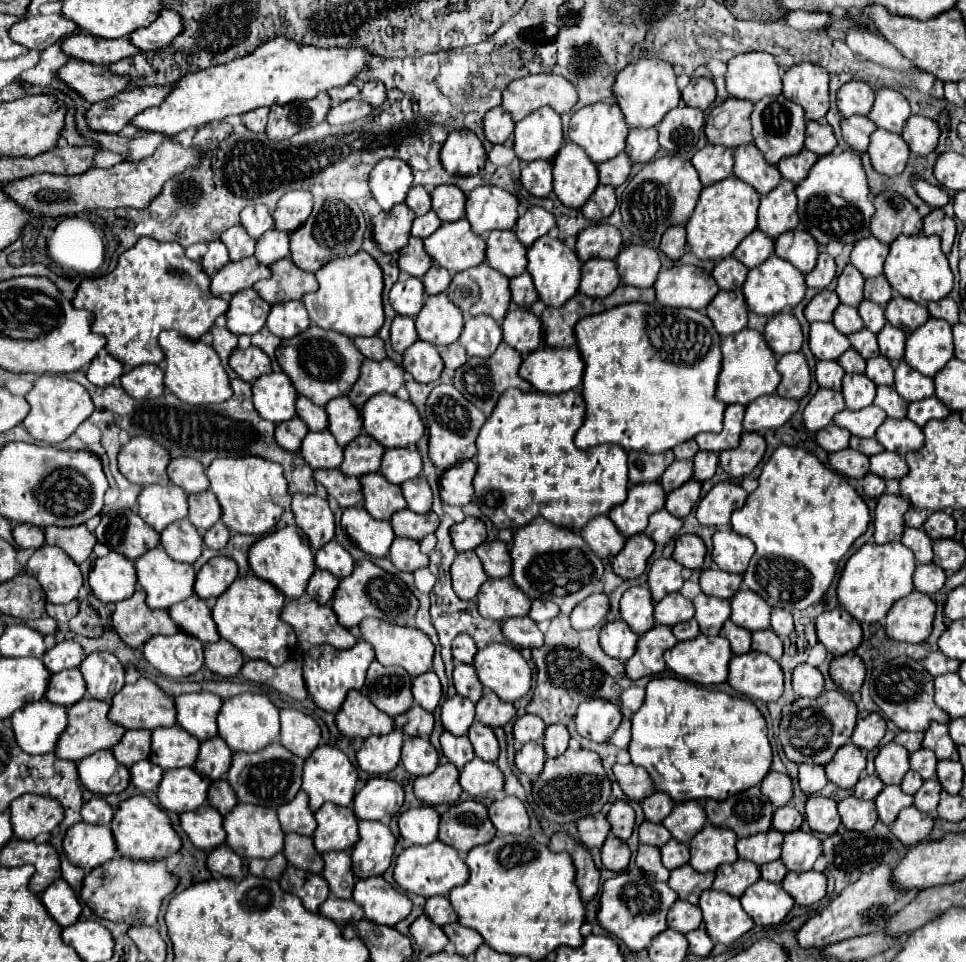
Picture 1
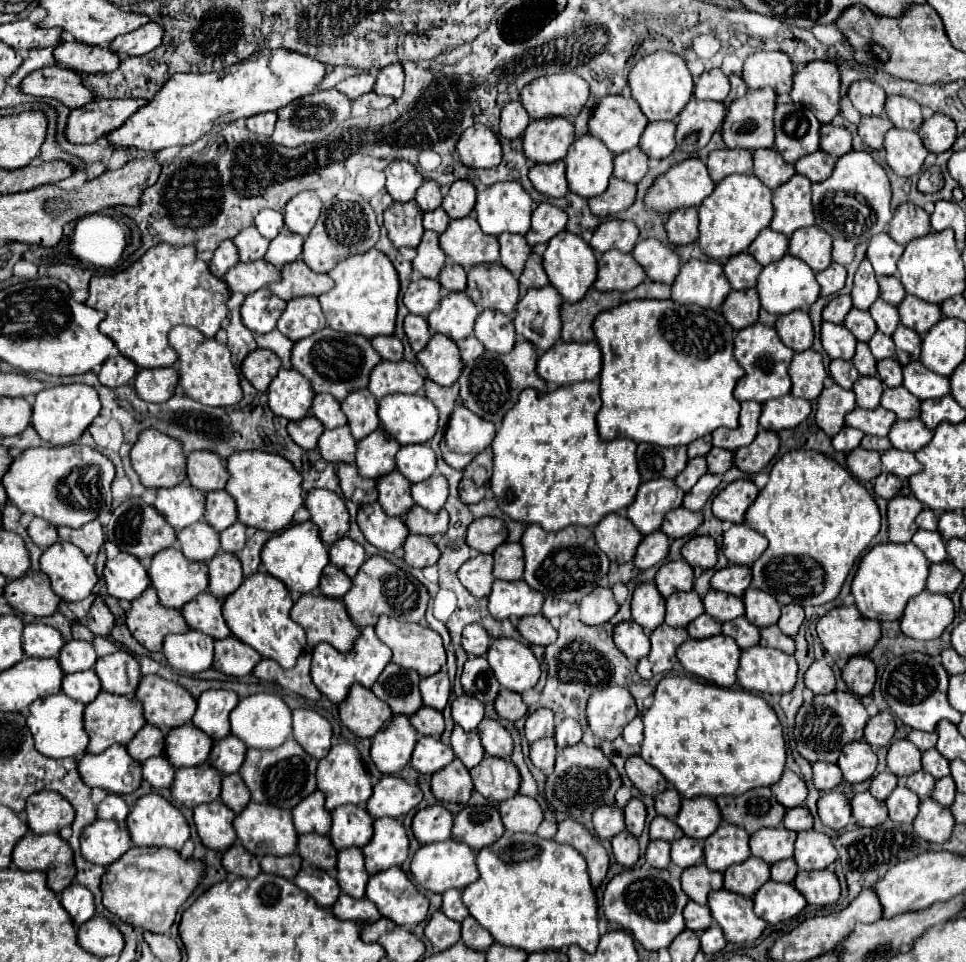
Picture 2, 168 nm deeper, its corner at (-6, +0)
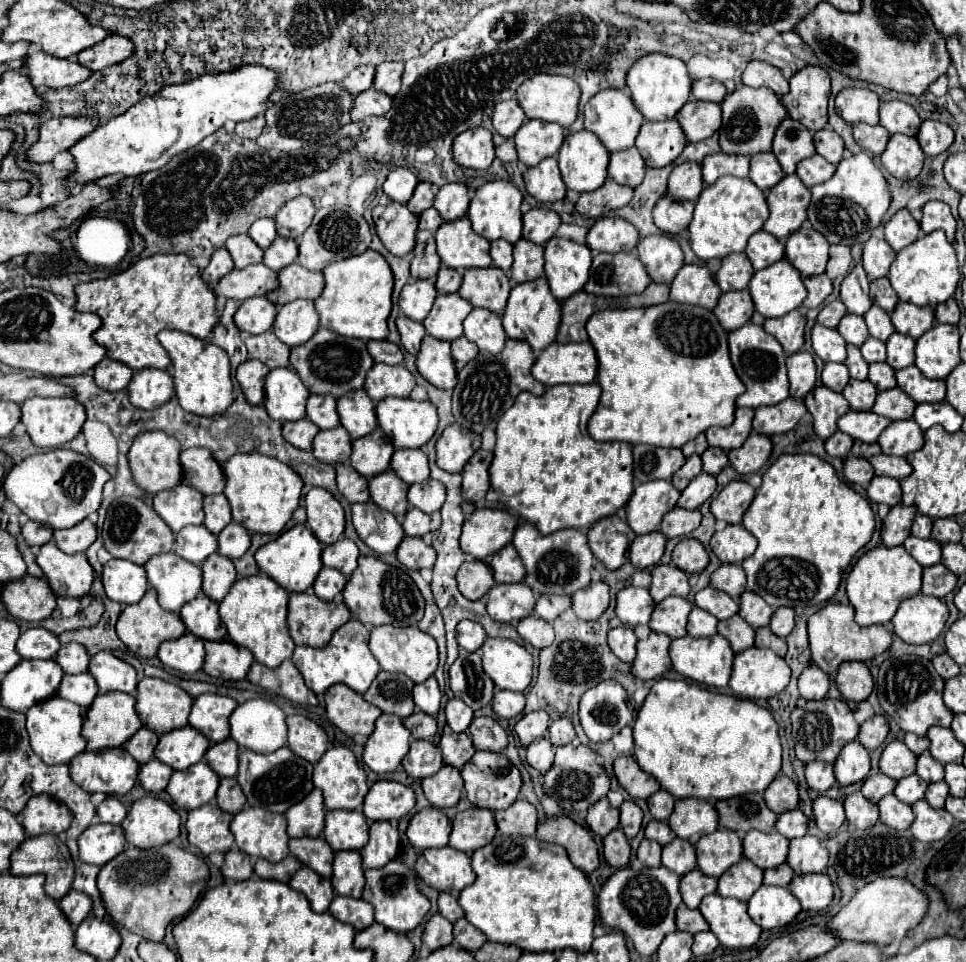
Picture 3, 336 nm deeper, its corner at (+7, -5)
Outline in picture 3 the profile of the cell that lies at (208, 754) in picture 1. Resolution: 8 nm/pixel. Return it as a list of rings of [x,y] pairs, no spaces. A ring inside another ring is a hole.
[[[231,737],[221,743],[215,743],[207,751],[205,761],[219,777],[235,777],[239,765],[239,745]]]

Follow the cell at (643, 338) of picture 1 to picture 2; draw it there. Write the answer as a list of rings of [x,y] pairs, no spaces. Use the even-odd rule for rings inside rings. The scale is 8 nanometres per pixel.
[[[632,300],[600,312],[594,320],[594,334],[602,352],[602,408],[596,416],[600,440],[610,442],[626,436],[634,442],[672,448],[688,446],[720,426],[736,428],[740,404],[734,400],[732,390],[736,380],[744,376],[744,370],[732,356],[732,332],[718,310],[706,310],[694,304],[682,306],[672,300]]]

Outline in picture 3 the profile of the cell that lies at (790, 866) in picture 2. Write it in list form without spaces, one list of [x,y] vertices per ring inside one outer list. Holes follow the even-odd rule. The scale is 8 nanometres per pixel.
[[[783,863],[783,865],[779,865],[779,867],[767,869],[763,883],[765,883],[765,885],[781,885],[781,887],[787,887],[787,885],[791,883],[793,875],[795,875],[793,869],[791,869],[787,863]]]

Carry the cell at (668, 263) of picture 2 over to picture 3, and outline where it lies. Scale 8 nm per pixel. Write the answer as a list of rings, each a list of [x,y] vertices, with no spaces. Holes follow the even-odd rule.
[[[669,235],[643,237],[637,245],[641,261],[649,269],[655,283],[671,283],[677,271],[683,267],[683,251],[679,243]]]

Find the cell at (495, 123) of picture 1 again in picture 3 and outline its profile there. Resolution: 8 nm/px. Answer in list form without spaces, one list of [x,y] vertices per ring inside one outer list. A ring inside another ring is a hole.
[[[515,99],[501,101],[495,105],[493,125],[495,125],[497,133],[501,133],[503,137],[513,137],[515,131],[523,125],[523,121],[525,121],[525,113]]]

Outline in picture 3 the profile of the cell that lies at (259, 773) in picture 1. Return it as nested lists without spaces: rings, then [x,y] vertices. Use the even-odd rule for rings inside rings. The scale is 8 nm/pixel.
[[[281,747],[273,753],[255,753],[241,751],[239,755],[239,785],[247,797],[247,803],[253,807],[263,807],[273,813],[285,813],[291,805],[299,803],[303,797],[313,791],[313,763],[295,755],[289,747]]]

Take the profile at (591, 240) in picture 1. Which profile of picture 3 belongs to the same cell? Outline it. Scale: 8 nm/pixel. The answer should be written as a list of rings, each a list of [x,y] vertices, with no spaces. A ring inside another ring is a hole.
[[[621,217],[599,219],[587,235],[587,245],[593,253],[633,251],[639,243],[639,231]]]

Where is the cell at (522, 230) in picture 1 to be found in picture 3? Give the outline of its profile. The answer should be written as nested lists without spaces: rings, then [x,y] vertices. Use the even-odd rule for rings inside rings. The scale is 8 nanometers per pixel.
[[[545,207],[529,209],[523,215],[523,237],[537,245],[543,245],[555,235],[559,225],[561,219],[553,209],[545,209]]]

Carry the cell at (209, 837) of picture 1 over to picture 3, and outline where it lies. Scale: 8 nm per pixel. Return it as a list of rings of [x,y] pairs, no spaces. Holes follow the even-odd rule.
[[[215,803],[189,811],[185,825],[189,831],[189,843],[195,845],[205,857],[213,851],[227,853],[235,843],[235,837],[229,829],[231,819],[233,815],[221,811]]]

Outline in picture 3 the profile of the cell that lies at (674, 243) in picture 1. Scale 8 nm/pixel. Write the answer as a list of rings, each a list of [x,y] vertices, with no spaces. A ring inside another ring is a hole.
[[[671,195],[661,197],[653,209],[655,225],[669,235],[683,233],[689,227],[691,217],[693,217],[693,203],[675,201]]]

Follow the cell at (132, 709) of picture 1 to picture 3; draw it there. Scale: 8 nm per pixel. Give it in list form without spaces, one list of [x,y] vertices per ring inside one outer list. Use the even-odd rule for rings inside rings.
[[[143,677],[137,685],[137,713],[157,735],[185,727],[193,697],[181,687],[157,677]]]

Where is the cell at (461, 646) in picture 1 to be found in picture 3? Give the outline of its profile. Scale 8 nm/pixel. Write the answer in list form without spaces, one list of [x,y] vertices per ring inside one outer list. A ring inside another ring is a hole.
[[[465,619],[465,621],[461,621],[461,623],[457,625],[457,641],[459,641],[459,645],[461,645],[463,649],[467,649],[467,651],[477,651],[477,649],[483,645],[485,639],[487,639],[485,629],[483,629],[477,621]]]

